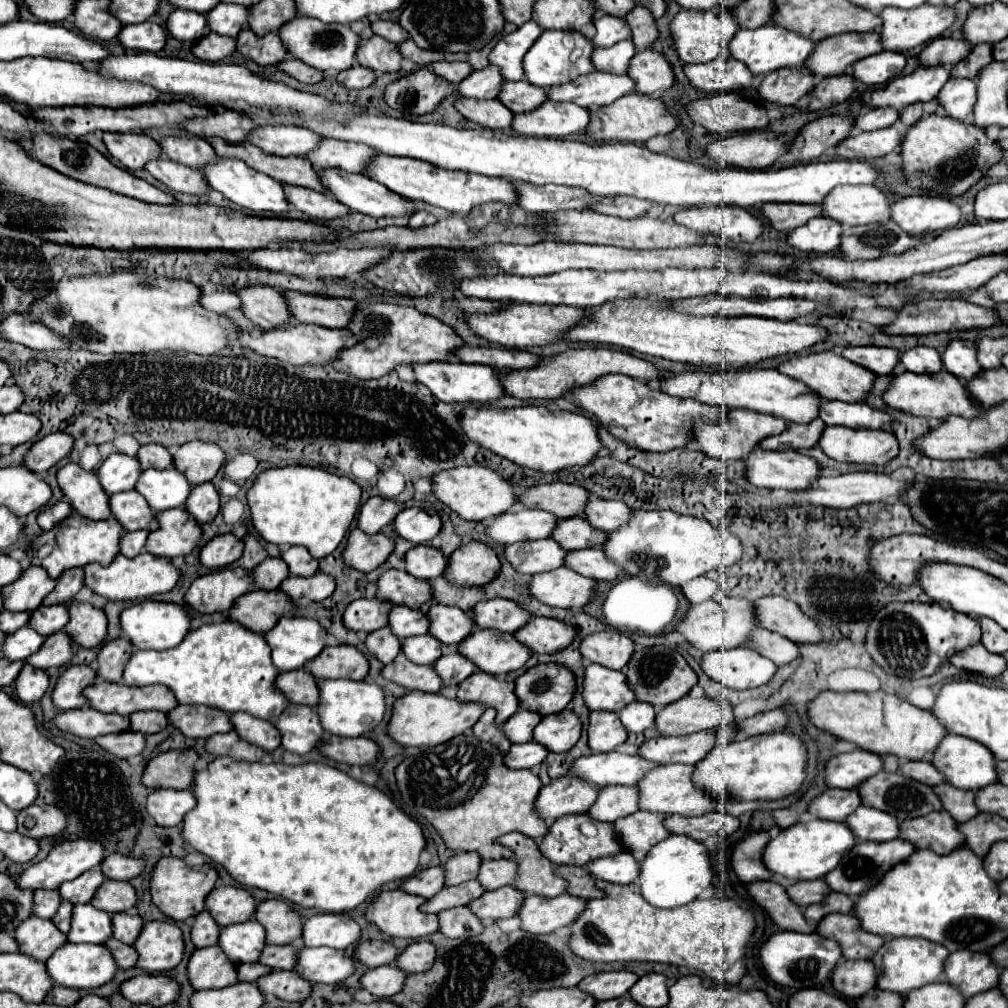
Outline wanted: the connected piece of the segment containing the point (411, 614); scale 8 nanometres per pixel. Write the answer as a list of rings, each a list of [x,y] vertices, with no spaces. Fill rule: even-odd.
[[[395,605],[389,613],[389,629],[397,639],[405,639],[413,635],[425,635],[429,631],[429,621],[417,609]]]

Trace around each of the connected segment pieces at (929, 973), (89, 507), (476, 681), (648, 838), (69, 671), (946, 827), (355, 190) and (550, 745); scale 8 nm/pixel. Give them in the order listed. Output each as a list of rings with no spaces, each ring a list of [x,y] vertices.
[[[899,937],[899,939],[887,939],[885,947],[881,947],[881,951],[877,951],[877,955],[873,955],[873,959],[869,961],[877,967],[877,973],[879,973],[877,987],[879,989],[893,991],[897,995],[907,995],[913,989],[939,981],[947,955],[949,951],[941,947],[939,943],[927,941],[921,937],[913,937],[913,939]]]
[[[67,463],[57,471],[57,483],[65,501],[83,517],[101,521],[111,515],[109,495],[103,491],[93,471],[81,469],[77,463]]]
[[[477,671],[469,675],[459,685],[457,701],[481,703],[485,707],[493,707],[497,711],[497,717],[495,717],[497,725],[503,725],[519,707],[513,687],[507,681],[497,681],[493,675],[485,671]]]
[[[637,811],[629,817],[621,817],[613,823],[617,835],[621,835],[621,843],[625,843],[625,851],[633,853],[639,861],[647,855],[647,851],[669,837],[667,829],[663,827],[663,817],[649,811]]]
[[[69,665],[61,677],[55,683],[55,689],[51,693],[51,699],[57,709],[79,709],[87,705],[87,699],[81,695],[81,691],[89,685],[93,685],[97,679],[97,673],[89,665]]]
[[[933,811],[933,815],[925,815],[921,819],[901,821],[899,831],[899,839],[909,839],[913,847],[931,849],[939,855],[947,855],[955,847],[963,845],[963,835],[947,811]]]
[[[321,169],[319,175],[321,175],[321,181],[325,185],[325,191],[335,195],[335,199],[339,203],[347,205],[349,209],[353,209],[357,213],[371,215],[371,217],[403,217],[403,215],[411,215],[413,211],[417,211],[417,203],[415,201],[405,199],[405,197],[389,191],[381,183],[369,179],[367,175],[355,175],[355,173],[337,171],[337,169]]]
[[[567,707],[557,715],[545,715],[541,723],[533,729],[533,741],[541,743],[553,753],[569,751],[581,737],[581,721]]]

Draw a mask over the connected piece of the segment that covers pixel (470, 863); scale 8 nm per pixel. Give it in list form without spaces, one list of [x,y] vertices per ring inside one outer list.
[[[457,853],[445,863],[445,883],[457,885],[477,877],[481,857],[477,853]]]

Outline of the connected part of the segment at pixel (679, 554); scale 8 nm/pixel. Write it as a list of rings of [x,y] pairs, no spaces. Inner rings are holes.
[[[643,509],[633,511],[633,519],[629,519],[629,523],[625,523],[625,527],[617,527],[617,531],[607,533],[607,539],[603,543],[603,551],[605,551],[609,561],[617,563],[629,575],[645,573],[645,567],[639,567],[639,565],[635,565],[635,561],[631,561],[631,557],[635,553],[643,553],[647,557],[645,565],[649,561],[657,563],[657,579],[667,583],[667,585],[673,585],[673,587],[683,585],[683,583],[687,583],[687,581],[691,581],[691,579],[695,579],[699,575],[705,575],[711,569],[731,567],[733,563],[737,563],[741,559],[741,543],[739,543],[739,539],[729,535],[727,531],[715,529],[705,519],[679,515],[679,513],[673,513],[673,511],[643,511]]]

